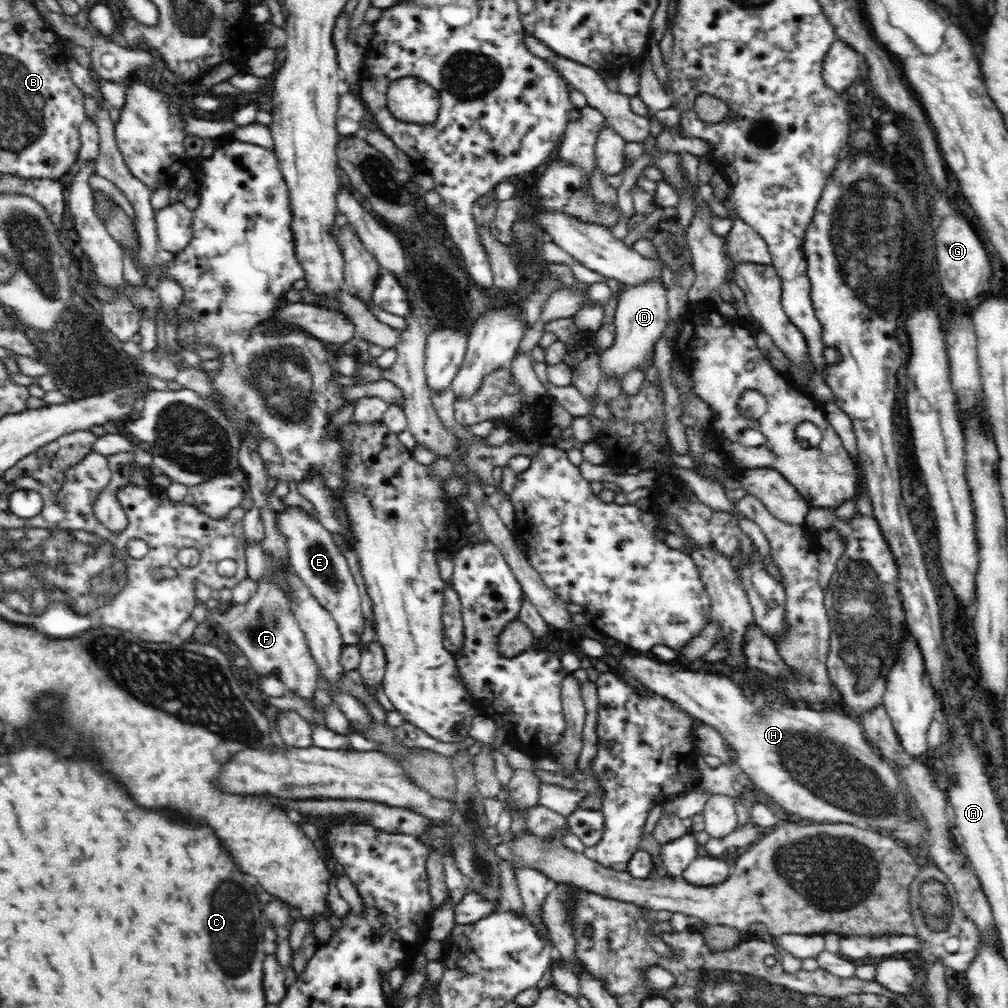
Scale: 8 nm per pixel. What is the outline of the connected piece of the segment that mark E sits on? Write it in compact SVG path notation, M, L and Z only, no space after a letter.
M290 508L288 512L278 514L279 529L286 535L289 550L290 570L299 575L307 590L319 601L320 606L328 610L339 626L345 645L357 645L364 632L366 621L362 615L360 588L356 578L348 568L346 558L336 548L332 534L322 528L316 520L306 516L300 508Z

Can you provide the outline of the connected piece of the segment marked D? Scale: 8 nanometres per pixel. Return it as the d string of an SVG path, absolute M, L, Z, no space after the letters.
M661 274L654 280L644 281L642 284L628 286L626 292L620 295L614 326L616 326L616 342L610 350L600 356L602 372L620 380L630 370L642 365L652 354L660 334L667 329L668 296L667 288L663 285Z

